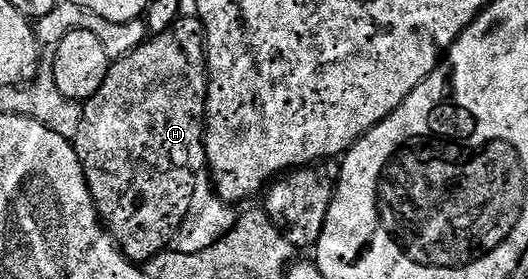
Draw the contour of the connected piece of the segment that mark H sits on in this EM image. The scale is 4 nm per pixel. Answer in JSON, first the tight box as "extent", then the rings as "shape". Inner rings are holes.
{"extent":[73,16,209,263],"shape":[[[180,16],[175,24],[168,27],[164,33],[148,36],[141,47],[137,47],[120,61],[112,61],[105,75],[105,83],[83,105],[81,127],[77,131],[73,142],[77,151],[77,159],[83,168],[85,183],[91,192],[93,203],[99,212],[99,220],[103,222],[119,250],[136,263],[152,261],[158,253],[164,252],[176,240],[179,229],[185,223],[190,204],[193,203],[193,193],[207,169],[207,152],[203,146],[205,131],[207,130],[207,92],[209,91],[209,75],[207,74],[207,38],[203,31],[203,23],[198,16]]]}

